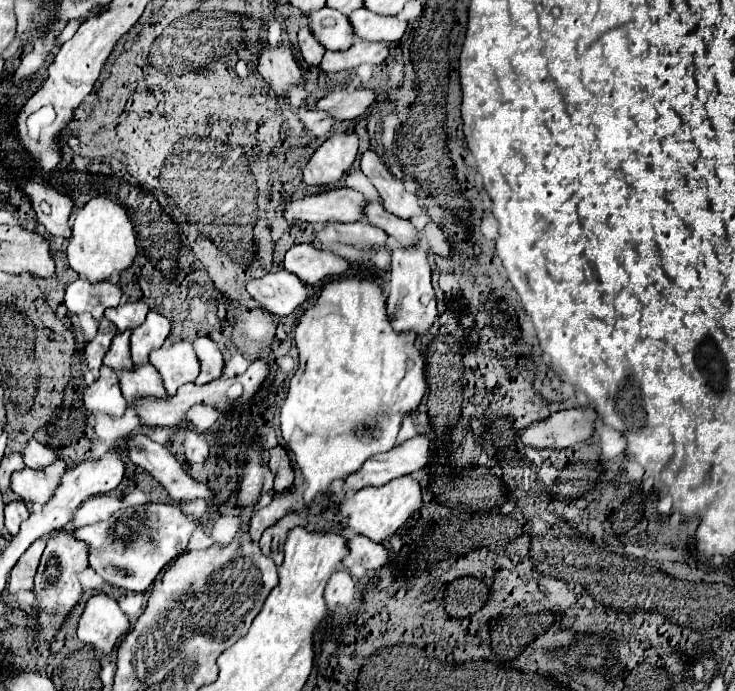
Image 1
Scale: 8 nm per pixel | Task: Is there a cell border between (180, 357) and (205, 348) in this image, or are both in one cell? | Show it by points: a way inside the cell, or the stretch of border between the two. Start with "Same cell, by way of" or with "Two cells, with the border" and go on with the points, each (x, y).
Two cells, with the border (193, 344), (194, 352), (196, 353), (198, 360), (200, 361), (200, 373), (198, 374), (196, 381), (193, 381), (193, 383)

